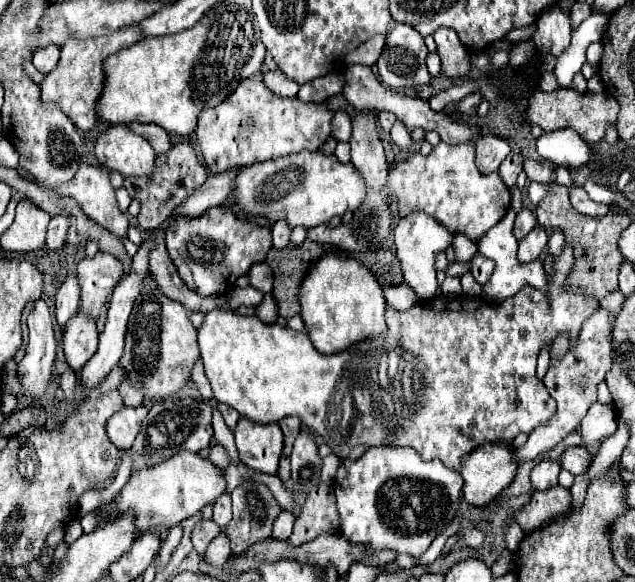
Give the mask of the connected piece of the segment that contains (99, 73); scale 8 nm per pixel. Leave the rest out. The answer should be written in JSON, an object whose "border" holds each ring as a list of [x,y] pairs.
{"border":[[[134,22],[130,26],[124,26],[116,32],[110,32],[106,36],[98,38],[68,38],[62,46],[62,58],[58,66],[44,78],[42,82],[42,100],[44,102],[58,102],[60,108],[70,116],[70,120],[80,130],[94,130],[100,124],[96,104],[98,96],[104,88],[104,60],[112,54],[116,54],[120,48],[134,44],[138,38],[142,38],[142,28]]]}

